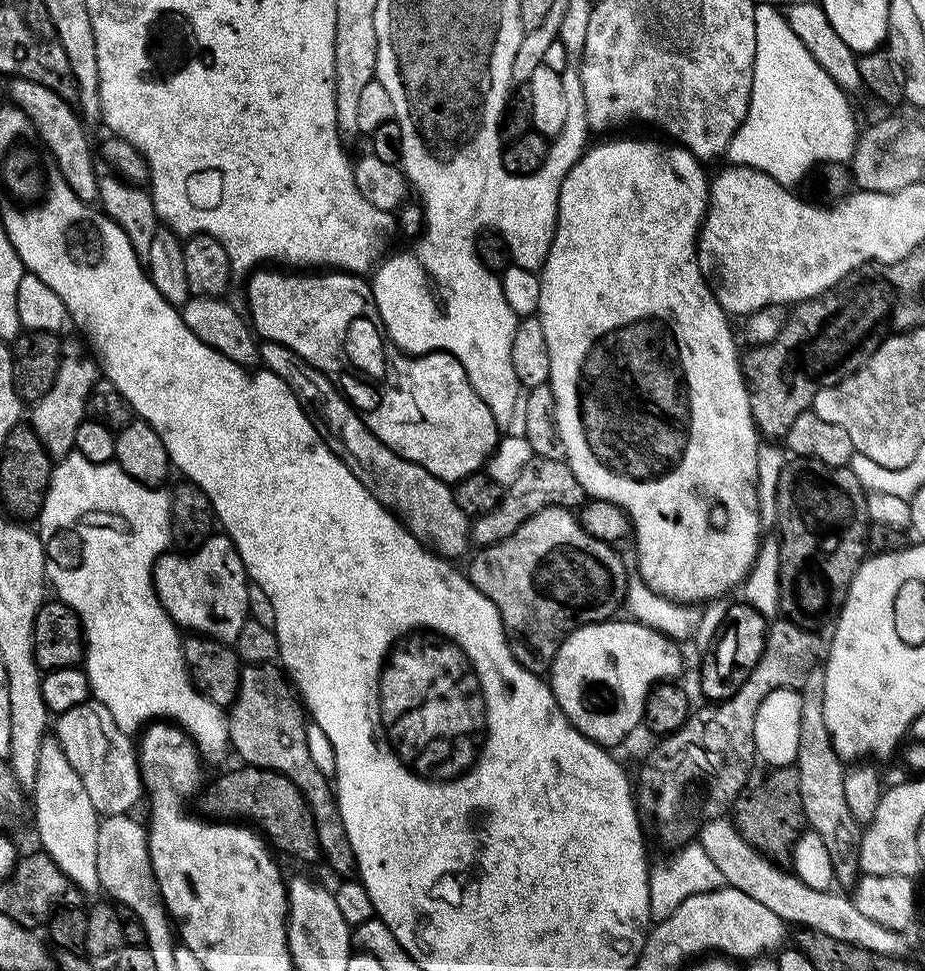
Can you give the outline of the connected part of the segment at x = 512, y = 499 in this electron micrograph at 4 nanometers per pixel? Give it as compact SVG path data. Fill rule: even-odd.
M543 458L533 459L515 479L514 483L503 489L500 504L494 506L486 514L475 517L470 528L470 536L477 545L487 546L494 542L502 542L502 538L510 538L538 510L547 508L566 508L569 510L579 509L584 503L586 493L584 487L574 478L570 466L564 460L545 460Z

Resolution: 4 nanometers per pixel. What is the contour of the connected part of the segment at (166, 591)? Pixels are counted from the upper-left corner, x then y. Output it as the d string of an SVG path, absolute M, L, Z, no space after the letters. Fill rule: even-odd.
M213 534L205 544L195 545L187 554L180 554L184 556L172 555L159 556L152 568L152 585L166 614L181 630L235 645L242 626L250 618L250 581L232 539L226 534Z

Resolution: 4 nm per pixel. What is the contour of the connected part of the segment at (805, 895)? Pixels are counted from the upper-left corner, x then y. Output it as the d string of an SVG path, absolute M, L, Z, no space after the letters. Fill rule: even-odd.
M720 817L709 820L698 833L698 842L709 855L710 860L721 871L725 883L734 889L741 890L750 898L757 899L762 906L769 907L784 923L803 928L816 929L839 941L850 942L862 949L874 953L889 953L888 928L871 921L866 914L859 913L851 897L834 890L820 891L806 886L795 876L795 873L782 871L768 857L761 855L742 838L735 823L728 818Z

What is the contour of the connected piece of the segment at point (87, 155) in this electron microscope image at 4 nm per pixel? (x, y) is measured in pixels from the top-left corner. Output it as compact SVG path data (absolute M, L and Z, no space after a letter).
M16 78L11 83L12 85L8 88L9 94L16 99L13 101L24 109L30 122L36 127L39 143L43 145L48 155L56 159L58 170L62 174L62 178L66 178L70 190L74 190L74 194L78 194L78 198L82 201L95 201L100 195L98 167L96 168L95 162L92 161L94 148L88 145L88 136L84 133L86 124L78 115L77 109L69 101L46 90L46 86L42 86L38 82Z

